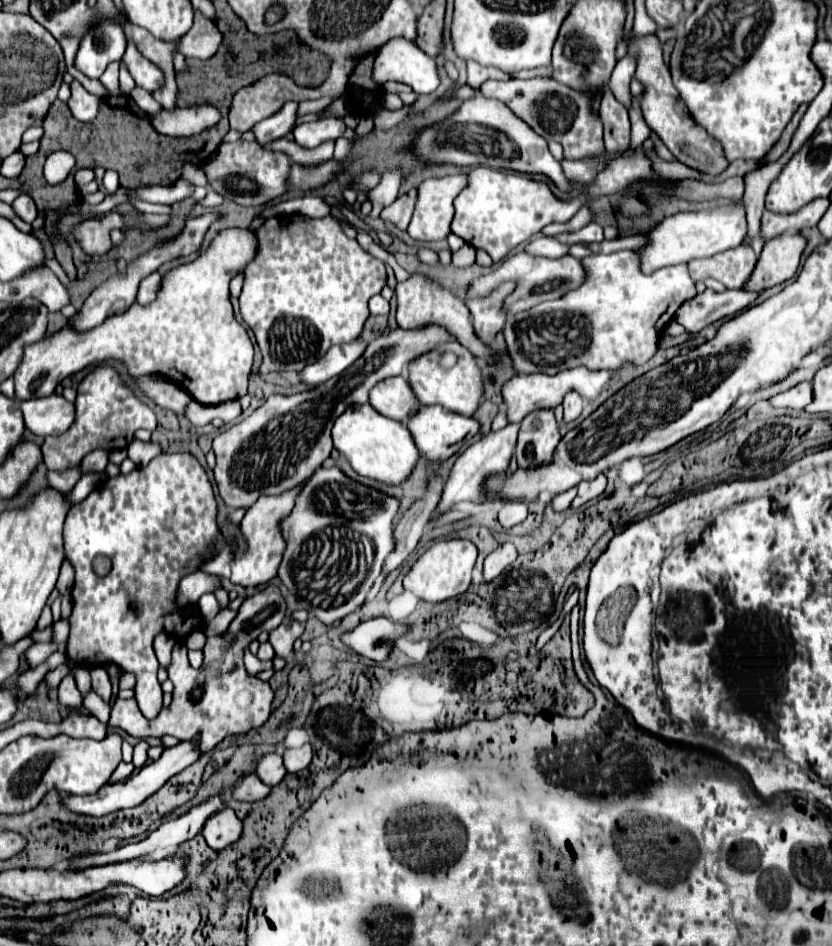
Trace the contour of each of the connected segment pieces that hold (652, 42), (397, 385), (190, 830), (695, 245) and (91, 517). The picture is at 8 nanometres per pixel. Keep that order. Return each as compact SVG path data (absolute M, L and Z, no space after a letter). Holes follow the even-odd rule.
M655 34L631 40L629 52L637 56L635 78L645 86L645 92L641 96L641 110L647 126L661 138L661 142L681 164L709 176L719 176L721 172L725 172L729 168L729 160L723 156L723 146L719 144L719 140L709 136L705 128L699 128L699 124L695 124L691 112L687 112L687 106L683 104L683 100L679 100L677 88L671 82L671 72L663 62L661 44Z
M395 376L389 380L379 382L371 390L371 406L393 420L407 422L413 412L419 410L419 402L415 400L415 392L411 392L411 386L407 384L405 376Z
M205 800L205 802L197 804L197 806L193 806L187 814L183 814L183 816L179 816L179 818L175 818L175 820L169 820L169 822L161 824L155 832L151 832L151 834L149 834L145 840L141 840L141 842L129 842L129 844L125 844L125 846L121 846L121 848L117 848L117 850L113 850L113 852L109 852L109 854L97 856L95 860L91 860L91 858L87 858L87 856L73 858L73 860L71 860L71 866L73 866L73 868L87 868L87 866L99 866L99 864L103 866L103 864L113 864L113 862L127 862L127 860L135 860L135 858L147 856L147 854L151 854L151 852L155 852L155 850L159 850L159 848L179 846L179 844L183 844L183 842L195 838L197 834L201 834L203 824L205 824L217 810L221 810L217 804L213 804L211 800Z
M741 204L729 208L711 208L703 212L679 212L665 218L653 232L649 232L649 246L639 250L643 272L653 272L663 266L691 262L695 258L709 258L713 254L737 248L747 236L745 208Z
M185 452L161 454L153 458L145 468L135 468L131 474L107 478L99 488L95 488L81 504L71 506L65 518L65 556L75 568L73 586L73 612L71 612L71 634L67 656L77 664L99 666L103 662L113 662L127 672L137 676L135 700L145 718L155 718L163 710L163 692L157 682L157 658L153 652L153 638L159 632L167 632L185 638L189 632L203 626L203 618L197 606L179 608L175 604L177 584L185 574L191 574L203 562L203 554L213 538L219 538L217 552L227 544L219 536L215 524L217 502L201 464ZM97 556L107 556L113 568L107 576L97 576L93 570L93 560ZM131 600L137 600L137 608L131 608Z

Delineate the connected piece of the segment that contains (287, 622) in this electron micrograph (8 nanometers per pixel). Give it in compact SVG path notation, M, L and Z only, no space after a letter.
M285 618L283 624L279 624L279 628L275 628L269 634L269 642L275 648L275 654L281 658L291 658L293 654L293 642L297 638L301 638L301 634L305 632L305 626L293 618Z

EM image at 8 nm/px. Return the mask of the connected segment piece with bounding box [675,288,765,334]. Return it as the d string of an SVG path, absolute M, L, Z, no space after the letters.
M705 290L703 294L697 294L693 300L687 300L675 314L675 320L685 326L687 332L701 332L705 326L731 318L737 312L745 310L751 302L755 302L765 290L759 292L747 292L747 290L725 290L725 292L713 292Z

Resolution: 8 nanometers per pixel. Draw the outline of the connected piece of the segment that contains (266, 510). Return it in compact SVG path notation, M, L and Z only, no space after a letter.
M297 486L289 492L283 492L279 496L261 496L261 500L257 500L257 504L253 504L247 510L245 518L241 520L241 536L245 538L247 548L245 548L245 552L239 552L239 556L231 568L231 578L229 578L231 584L243 586L243 588L257 588L277 576L277 566L279 566L281 554L285 550L285 542L279 532L279 522L293 510L299 490L301 490L301 486Z

